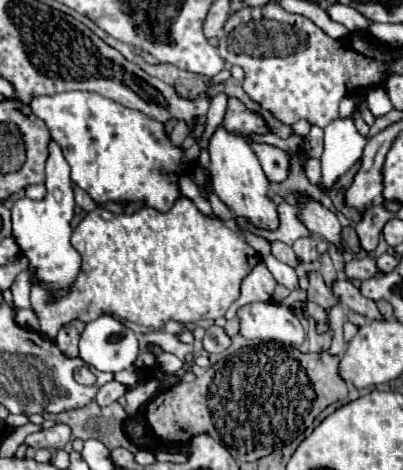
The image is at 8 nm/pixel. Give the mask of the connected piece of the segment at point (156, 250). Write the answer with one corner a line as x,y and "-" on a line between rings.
180,196
168,212
158,212
156,208
146,206
134,214
112,214
98,206
74,228
72,246
82,256
82,270
72,292
66,298
50,302
44,286
32,286
32,308
40,320
40,334
48,340
54,340
58,330
72,320
92,322
100,314
114,316
124,325
124,322
132,322
148,330
160,330
170,320
180,324
202,318
216,320
240,298
242,280
252,272
256,260
260,260
242,236
224,226
222,220
202,214
194,202
184,196

